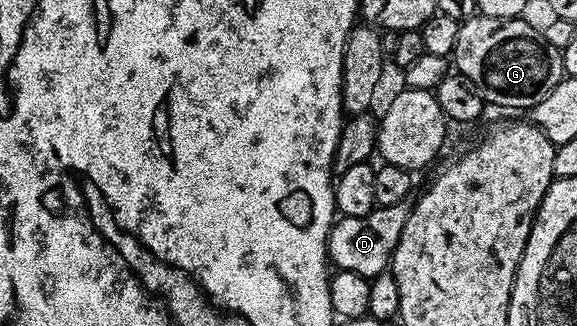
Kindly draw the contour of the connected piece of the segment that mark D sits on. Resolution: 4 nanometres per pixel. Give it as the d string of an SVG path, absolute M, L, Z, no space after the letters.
M404 201L397 205L376 206L365 217L336 218L327 238L328 260L340 271L361 273L366 279L374 279L390 268L391 255L397 249L397 241L401 241L401 229L405 229L411 208L412 204Z

